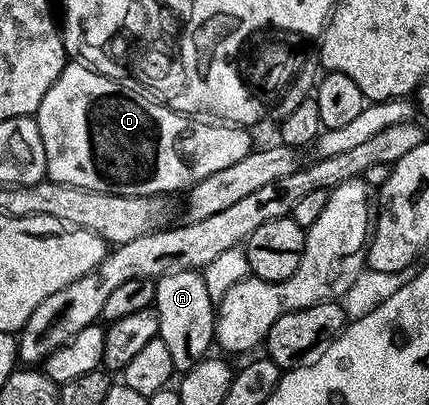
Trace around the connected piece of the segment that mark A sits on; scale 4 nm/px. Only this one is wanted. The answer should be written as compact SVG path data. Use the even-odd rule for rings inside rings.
M196 268L162 276L156 281L156 285L155 311L159 318L158 337L167 342L174 373L190 372L199 361L210 355L209 347L211 349L214 347L213 331L217 325L215 298L207 290L204 275Z

